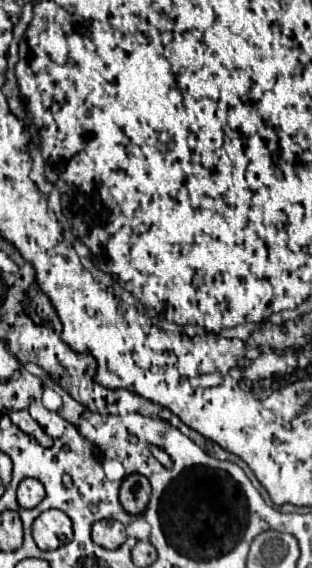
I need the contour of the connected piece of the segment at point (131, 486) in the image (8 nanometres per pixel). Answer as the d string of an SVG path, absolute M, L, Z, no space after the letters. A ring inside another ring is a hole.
M131 473L121 483L119 501L127 513L141 515L149 503L149 495L151 495L149 481L139 473Z

